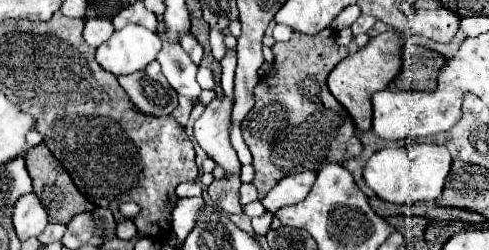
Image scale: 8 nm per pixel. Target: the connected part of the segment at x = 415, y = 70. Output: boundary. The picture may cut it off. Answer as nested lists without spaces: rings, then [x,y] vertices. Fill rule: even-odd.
[[[408,45],[406,51],[406,67],[402,73],[388,85],[390,91],[398,89],[410,89],[410,91],[434,91],[436,89],[436,77],[438,71],[444,67],[446,59],[430,51],[426,47],[418,45]]]

